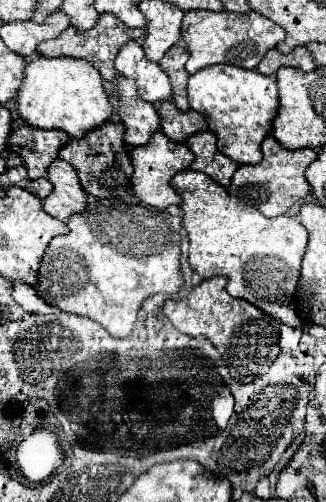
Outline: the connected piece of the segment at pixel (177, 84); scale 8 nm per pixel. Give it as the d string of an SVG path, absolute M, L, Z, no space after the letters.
M174 45L166 51L166 55L160 61L162 71L170 77L172 83L172 101L180 111L188 109L188 99L186 99L186 83L188 83L188 71L184 69L184 63L188 61L188 51L180 45Z

